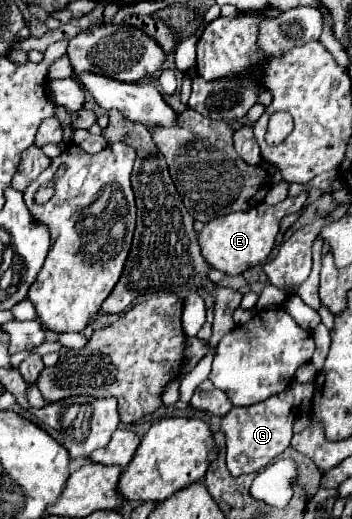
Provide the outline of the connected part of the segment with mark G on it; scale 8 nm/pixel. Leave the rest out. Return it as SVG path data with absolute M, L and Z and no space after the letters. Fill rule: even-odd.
M290 384L286 392L272 396L256 406L232 408L222 416L220 430L226 436L226 464L232 476L242 476L266 468L276 456L280 456L292 438L292 422L298 416L298 406L306 396L312 396L312 384Z

